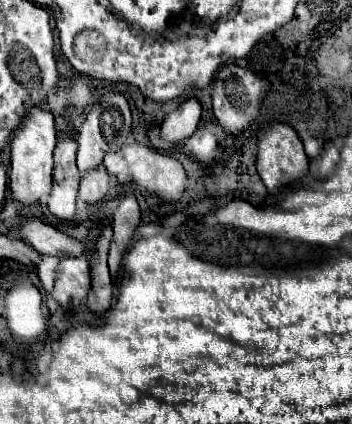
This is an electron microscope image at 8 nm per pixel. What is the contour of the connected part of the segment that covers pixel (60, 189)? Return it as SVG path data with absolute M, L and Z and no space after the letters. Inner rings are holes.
M72 137L60 139L54 149L54 183L48 197L48 209L58 219L72 219L76 211L80 173L76 167L76 141Z

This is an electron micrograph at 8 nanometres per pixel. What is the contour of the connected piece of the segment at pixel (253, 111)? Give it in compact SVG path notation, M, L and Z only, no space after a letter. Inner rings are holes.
M226 63L226 65L222 65L218 69L218 73L214 75L214 81L212 81L212 107L214 107L214 115L220 121L220 125L228 133L232 133L232 135L236 135L242 129L246 129L254 121L254 117L258 115L262 93L264 93L264 83L269 92L266 81L260 75L256 77L252 72L254 71L238 67L236 63Z

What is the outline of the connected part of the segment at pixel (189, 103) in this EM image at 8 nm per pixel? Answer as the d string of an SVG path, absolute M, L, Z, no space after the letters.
M196 97L182 101L162 123L162 137L166 141L182 141L190 137L202 117L202 105Z

